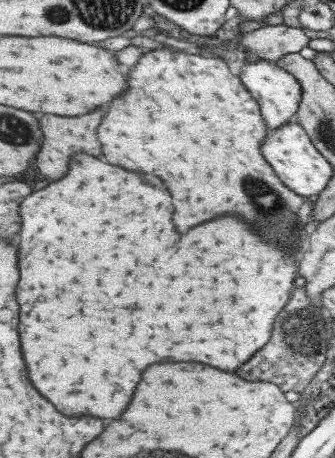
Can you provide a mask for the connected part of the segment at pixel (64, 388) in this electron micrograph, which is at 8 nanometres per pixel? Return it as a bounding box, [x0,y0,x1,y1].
[17,153,300,419]

